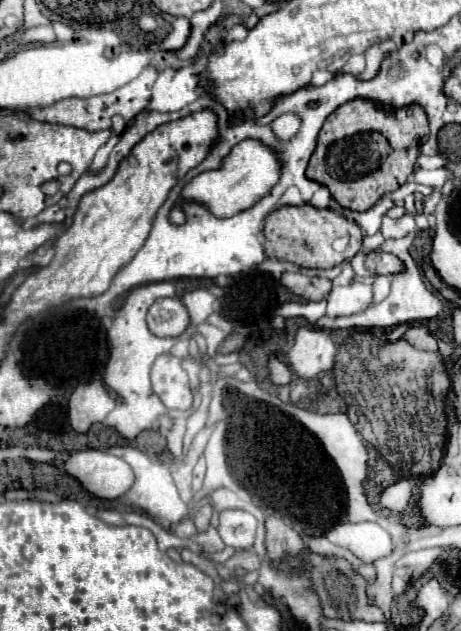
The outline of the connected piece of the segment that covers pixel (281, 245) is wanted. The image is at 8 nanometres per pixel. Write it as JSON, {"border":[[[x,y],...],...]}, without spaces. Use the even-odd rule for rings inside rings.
{"border":[[[312,205],[280,207],[280,209],[272,211],[266,217],[264,237],[266,237],[266,241],[264,241],[266,257],[290,261],[300,267],[318,267],[318,269],[328,269],[342,261],[348,261],[362,247],[362,229],[354,221],[348,221],[346,217],[338,215],[332,209],[316,209]],[[344,235],[348,235],[350,239],[348,239],[346,249],[340,253],[332,247],[332,243]]]}

